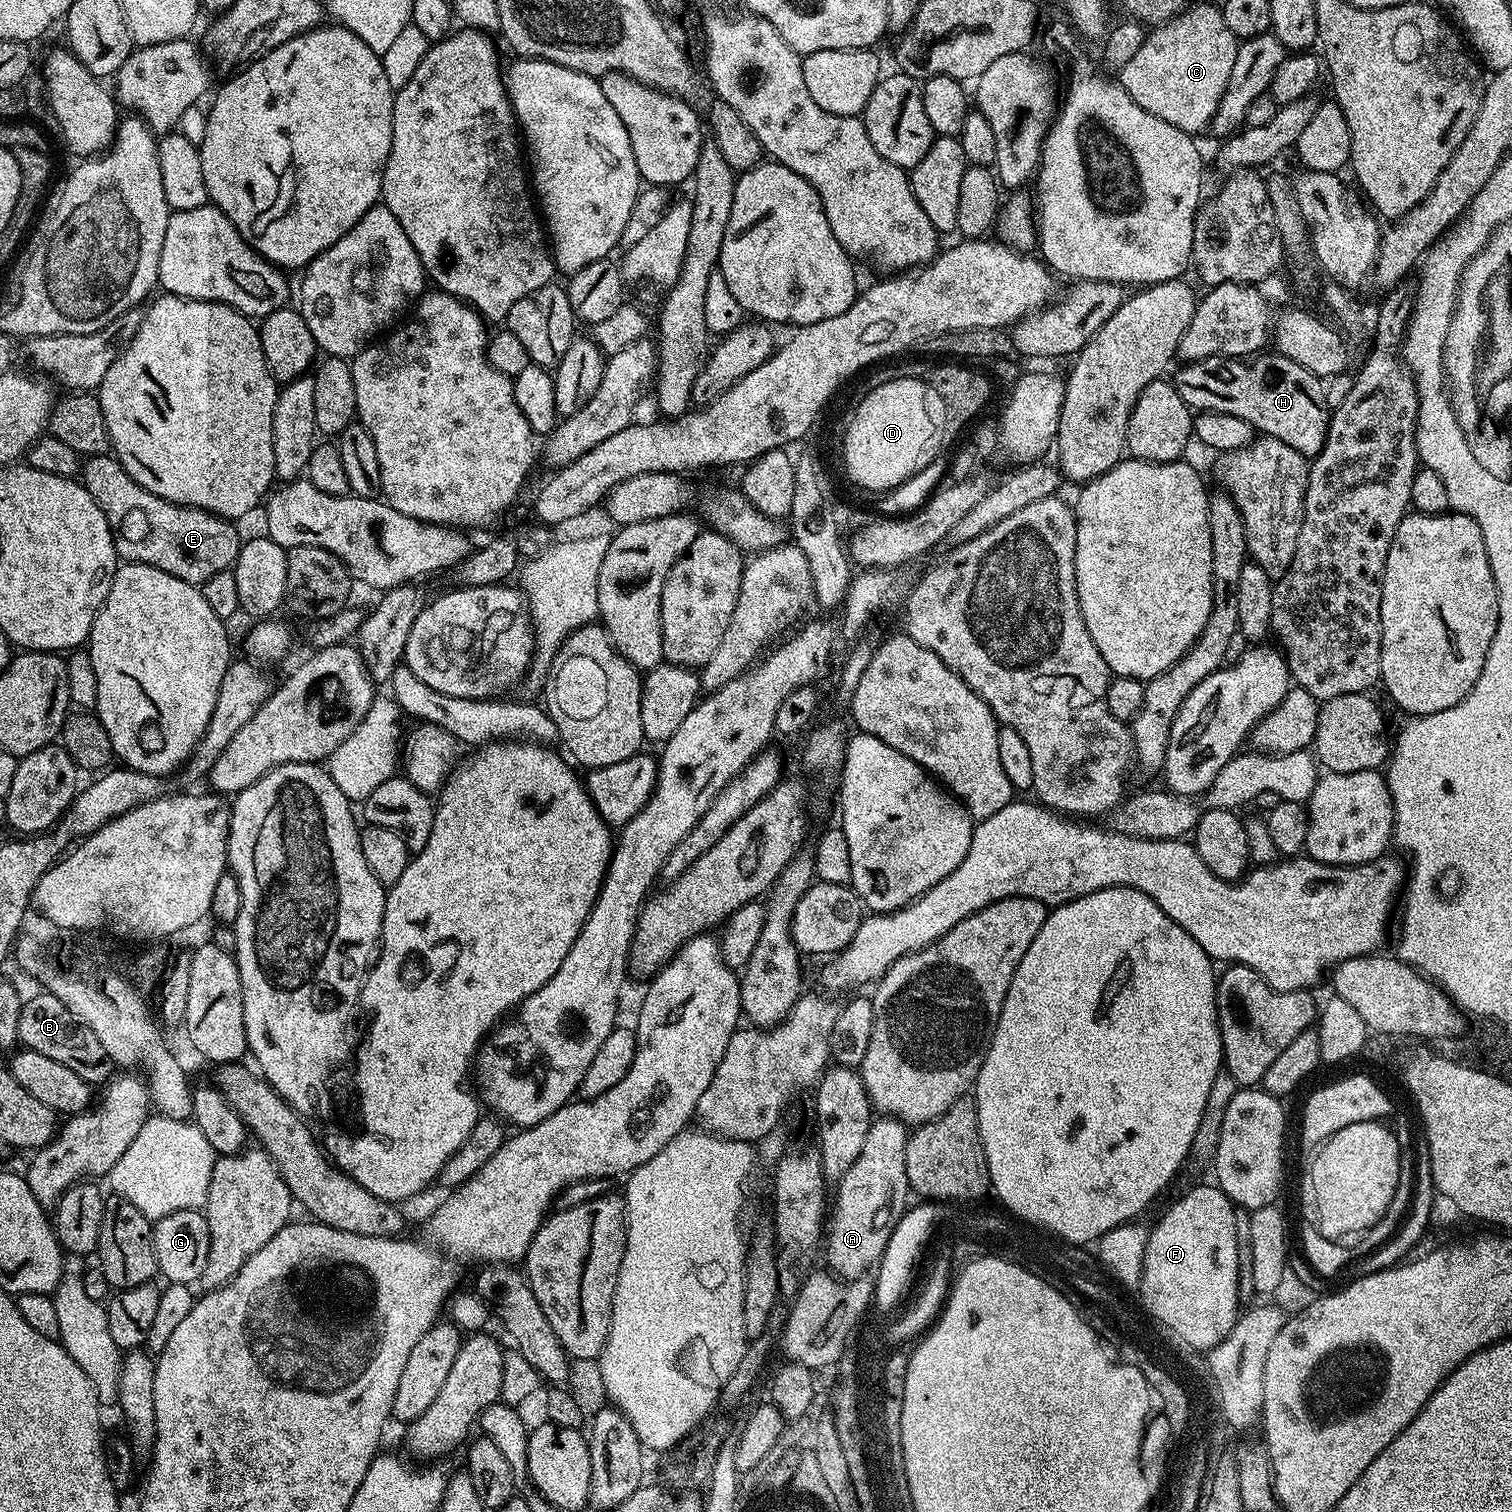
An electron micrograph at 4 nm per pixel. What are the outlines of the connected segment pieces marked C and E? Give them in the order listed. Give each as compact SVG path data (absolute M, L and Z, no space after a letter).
M1196 4L1189 5L1184 11L1176 16L1180 24L1170 23L1161 25L1153 29L1143 42L1143 46L1138 54L1130 58L1128 67L1123 69L1118 82L1130 94L1142 110L1150 110L1158 118L1178 126L1178 130L1189 134L1197 134L1209 127L1212 123L1212 116L1218 110L1222 94L1230 82L1230 70L1234 70L1236 61L1236 50L1238 38L1226 26L1223 11L1216 5Z
M115 455L90 456L83 461L78 473L85 490L94 498L94 502L102 510L106 522L112 531L112 541L116 544L116 555L121 561L133 564L149 564L158 570L166 570L166 574L174 574L174 578L182 578L182 582L202 586L206 578L212 578L219 572L227 572L235 565L242 535L237 525L213 512L201 508L188 508L184 504L175 504L169 500L158 498L158 494L150 494L116 461Z

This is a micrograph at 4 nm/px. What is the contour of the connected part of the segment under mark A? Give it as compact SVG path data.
M876 1118L866 1134L862 1154L854 1166L835 1185L836 1205L831 1205L826 1220L828 1264L837 1277L855 1280L863 1277L868 1267L880 1262L883 1250L890 1242L891 1232L909 1207L910 1189L906 1178L906 1142L909 1129L895 1118Z

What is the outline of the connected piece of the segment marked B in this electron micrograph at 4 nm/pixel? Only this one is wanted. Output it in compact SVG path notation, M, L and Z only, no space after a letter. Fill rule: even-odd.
M47 992L28 999L21 1005L19 1014L19 1041L38 1054L69 1067L78 1074L85 1083L100 1086L107 1083L114 1074L114 1065L102 1042L95 1037L91 1029L78 1014L73 1014L70 1008L58 998Z

